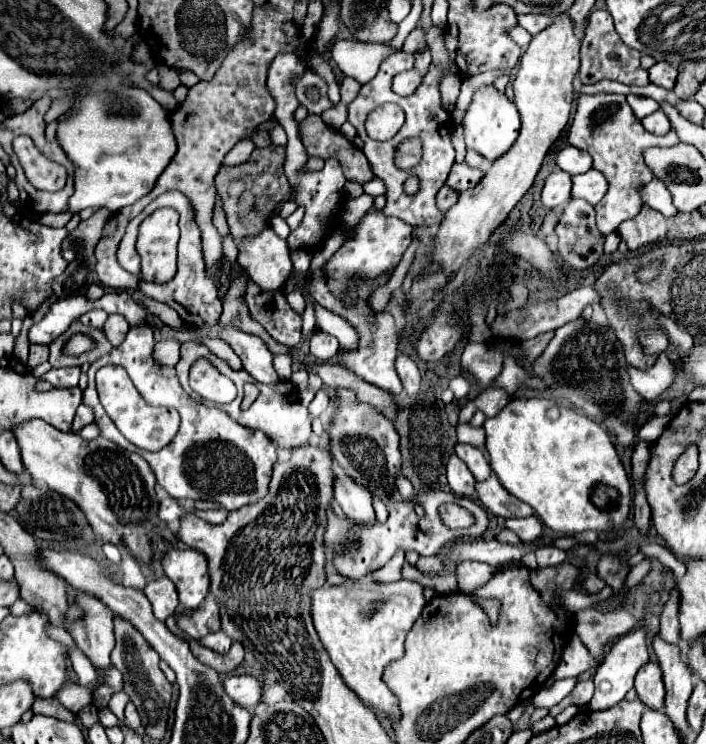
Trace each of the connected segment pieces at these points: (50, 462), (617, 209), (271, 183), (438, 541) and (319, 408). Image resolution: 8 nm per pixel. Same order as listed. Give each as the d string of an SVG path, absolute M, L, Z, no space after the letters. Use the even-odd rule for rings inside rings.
M30 419L10 429L18 441L24 469L32 479L46 483L52 491L70 497L82 507L96 537L102 541L124 541L132 555L142 561L150 559L150 539L146 533L158 525L158 499L154 493L154 473L138 453L120 449L104 437L92 441L76 433L62 433L52 425Z
M580 95L578 99L578 109L572 119L572 127L568 133L568 143L584 149L592 155L594 159L594 169L600 171L606 181L608 181L608 193L604 199L596 205L596 221L598 229L608 235L618 229L618 225L630 217L636 217L642 209L642 199L640 199L640 187L646 185L648 181L654 179L652 169L644 161L644 149L648 147L670 147L678 145L680 139L672 131L664 137L656 137L648 133L640 119L634 117L630 105L626 103L624 95Z
M266 147L254 149L250 159L236 167L222 167L216 175L216 191L222 197L224 211L228 217L230 231L234 235L234 243L242 241L246 233L262 231L262 221L268 223L270 217L278 215L284 201L290 199L290 185L282 173L284 147Z
M434 489L420 491L414 495L414 499L402 499L402 497L398 497L396 491L388 493L388 519L384 523L374 521L372 525L360 525L360 523L350 521L348 517L338 517L332 509L326 509L326 515L328 515L328 525L326 525L326 535L324 535L324 547L328 549L330 561L336 567L336 571L342 577L354 579L354 581L384 567L398 549L402 549L404 553L416 551L422 557L430 557L430 555L438 555L442 549L450 547L456 541L478 539L488 529L488 515L478 503L474 503L468 497L458 497L454 493L434 491ZM446 501L464 505L476 517L476 525L472 525L470 529L460 529L460 531L452 531L452 529L444 527L438 517L438 505L446 503ZM414 505L424 507L422 517L414 513Z
M318 391L318 393L314 395L312 403L310 403L310 413L312 413L312 417L318 417L328 405L330 405L330 395L328 395L328 391Z

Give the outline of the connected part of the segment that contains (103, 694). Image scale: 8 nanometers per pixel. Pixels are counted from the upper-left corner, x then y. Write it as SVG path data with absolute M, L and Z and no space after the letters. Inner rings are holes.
M100 685L100 689L96 689L96 693L94 693L94 705L96 705L98 709L108 707L112 695L114 695L114 689L112 689L112 687L108 687L108 685Z

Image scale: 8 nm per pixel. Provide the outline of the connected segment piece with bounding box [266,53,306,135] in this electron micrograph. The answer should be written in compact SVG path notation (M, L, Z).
M278 53L268 69L268 89L276 101L274 117L284 127L286 135L294 131L298 135L298 123L294 123L292 113L298 107L298 101L294 101L294 89L290 85L290 79L294 75L302 75L306 65L294 55L294 53Z

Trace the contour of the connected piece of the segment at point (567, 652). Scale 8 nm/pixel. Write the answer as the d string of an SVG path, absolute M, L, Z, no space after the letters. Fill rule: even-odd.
M572 635L568 645L564 647L562 651L564 655L560 657L560 663L554 671L554 677L556 679L566 679L566 677L580 677L582 673L590 671L590 669L596 669L602 665L604 659L598 659L594 657L588 647L580 641L580 637Z

